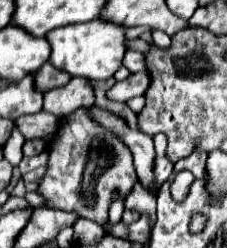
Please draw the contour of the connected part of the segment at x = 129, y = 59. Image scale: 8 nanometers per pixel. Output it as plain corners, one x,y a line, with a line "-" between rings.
128,50
124,54
124,60
122,64
130,70
130,72
140,72
140,70
146,70
146,64
144,64
144,56
140,52
134,52
134,50

